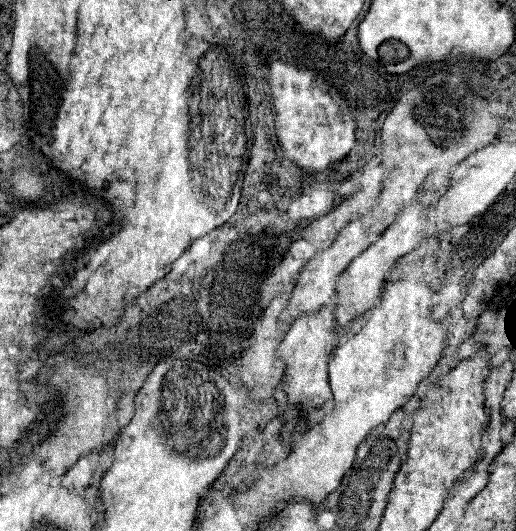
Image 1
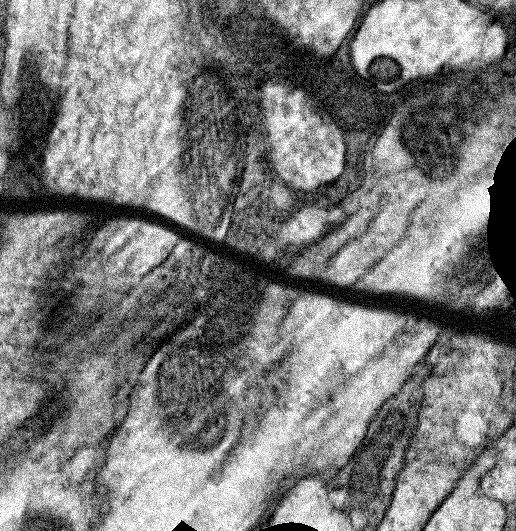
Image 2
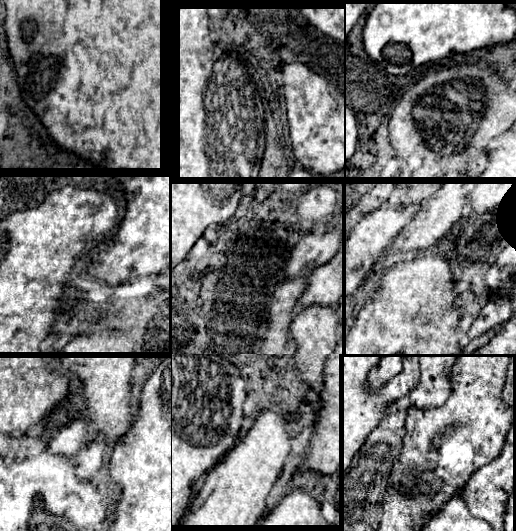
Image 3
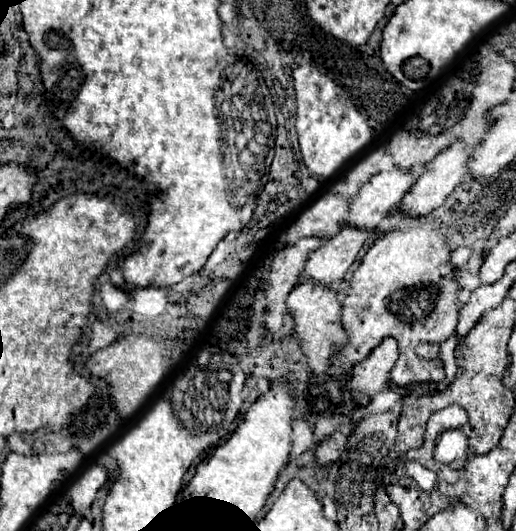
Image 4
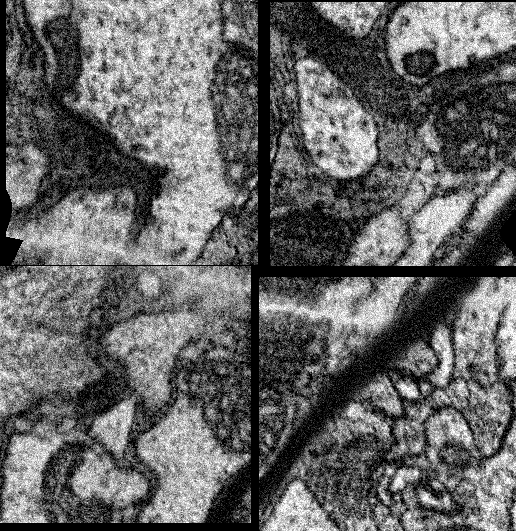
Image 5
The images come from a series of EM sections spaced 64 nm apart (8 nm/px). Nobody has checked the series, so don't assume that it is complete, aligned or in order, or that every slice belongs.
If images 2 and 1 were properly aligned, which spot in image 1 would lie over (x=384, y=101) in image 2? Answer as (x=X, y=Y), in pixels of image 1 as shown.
(x=394, y=80)

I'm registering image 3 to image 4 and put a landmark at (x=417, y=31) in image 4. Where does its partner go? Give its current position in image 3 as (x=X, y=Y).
(x=402, y=18)

